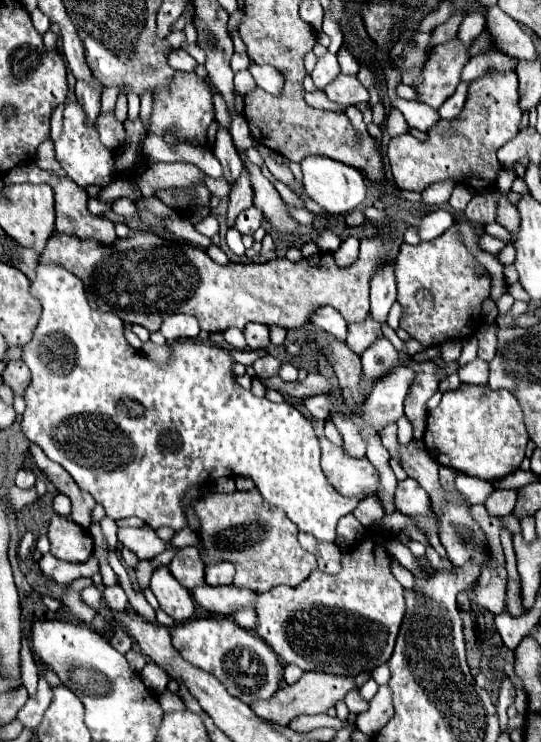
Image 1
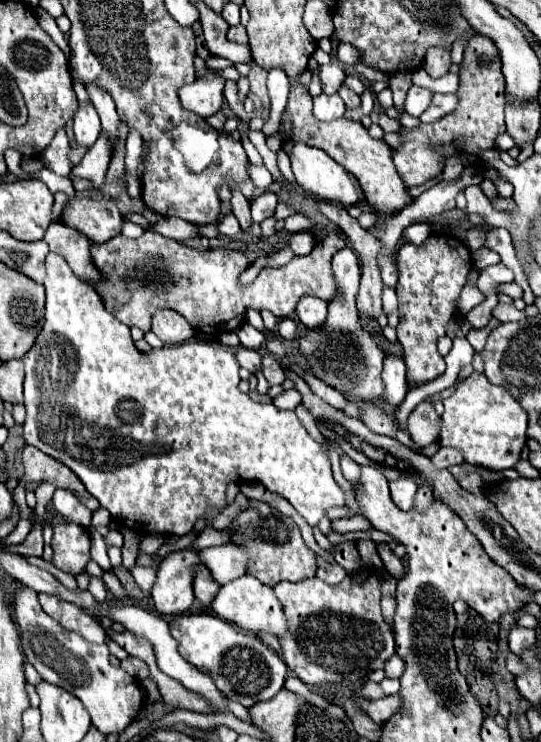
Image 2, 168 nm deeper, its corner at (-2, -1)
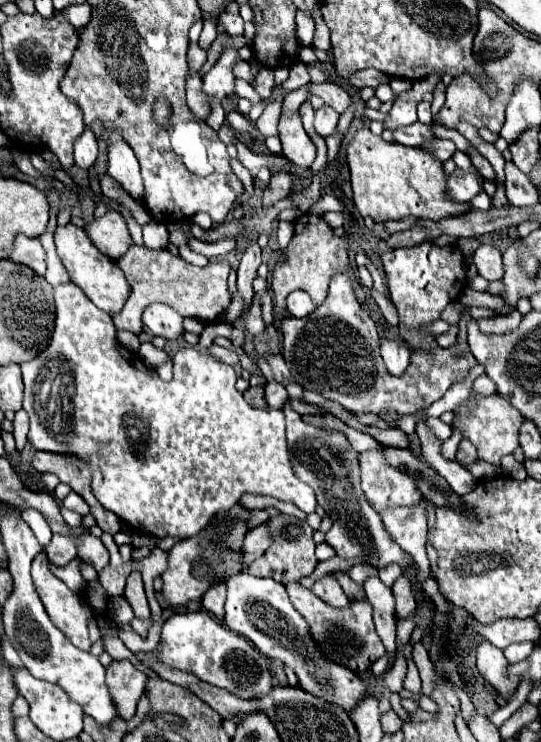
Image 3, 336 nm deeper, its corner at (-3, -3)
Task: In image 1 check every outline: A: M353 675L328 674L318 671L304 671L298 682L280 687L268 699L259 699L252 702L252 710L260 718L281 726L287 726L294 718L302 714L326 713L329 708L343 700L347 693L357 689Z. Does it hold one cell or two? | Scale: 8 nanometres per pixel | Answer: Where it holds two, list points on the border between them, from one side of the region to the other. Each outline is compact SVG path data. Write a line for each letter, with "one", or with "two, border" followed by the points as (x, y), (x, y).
A: one

